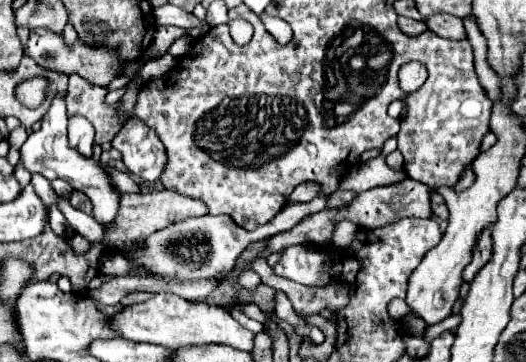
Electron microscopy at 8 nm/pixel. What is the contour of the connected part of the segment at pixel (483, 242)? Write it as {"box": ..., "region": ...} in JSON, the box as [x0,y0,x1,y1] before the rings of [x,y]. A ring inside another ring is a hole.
{"box":[463,230,493,284],"region":[[[485,230],[481,236],[479,236],[479,242],[477,242],[477,248],[473,252],[473,260],[471,264],[465,268],[463,272],[463,278],[467,284],[473,282],[475,274],[491,260],[491,254],[493,254],[493,240],[491,240],[491,232]]]}

